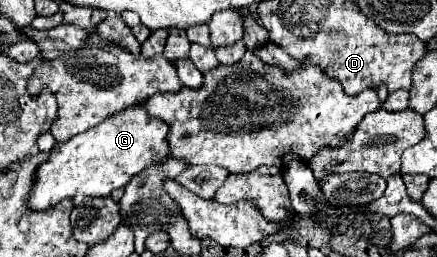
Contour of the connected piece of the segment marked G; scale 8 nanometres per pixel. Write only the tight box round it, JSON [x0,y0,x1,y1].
[27,105,169,211]

